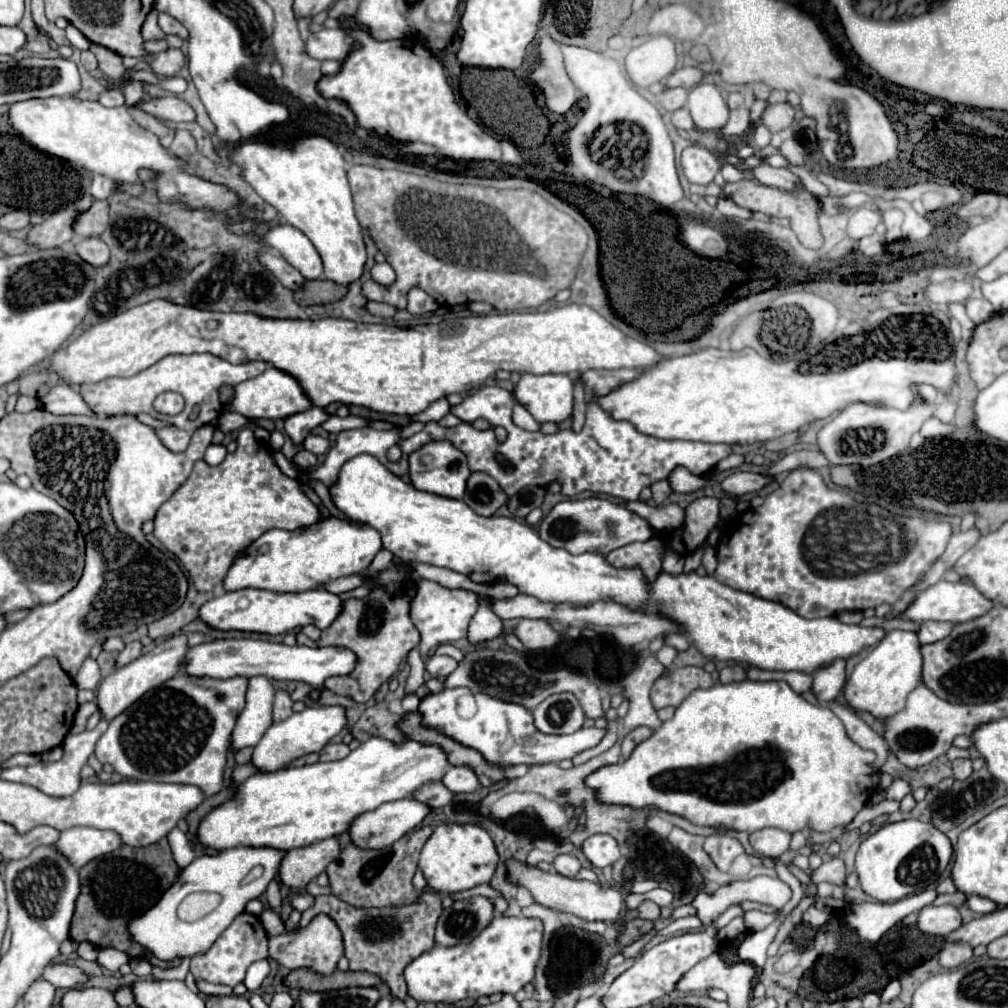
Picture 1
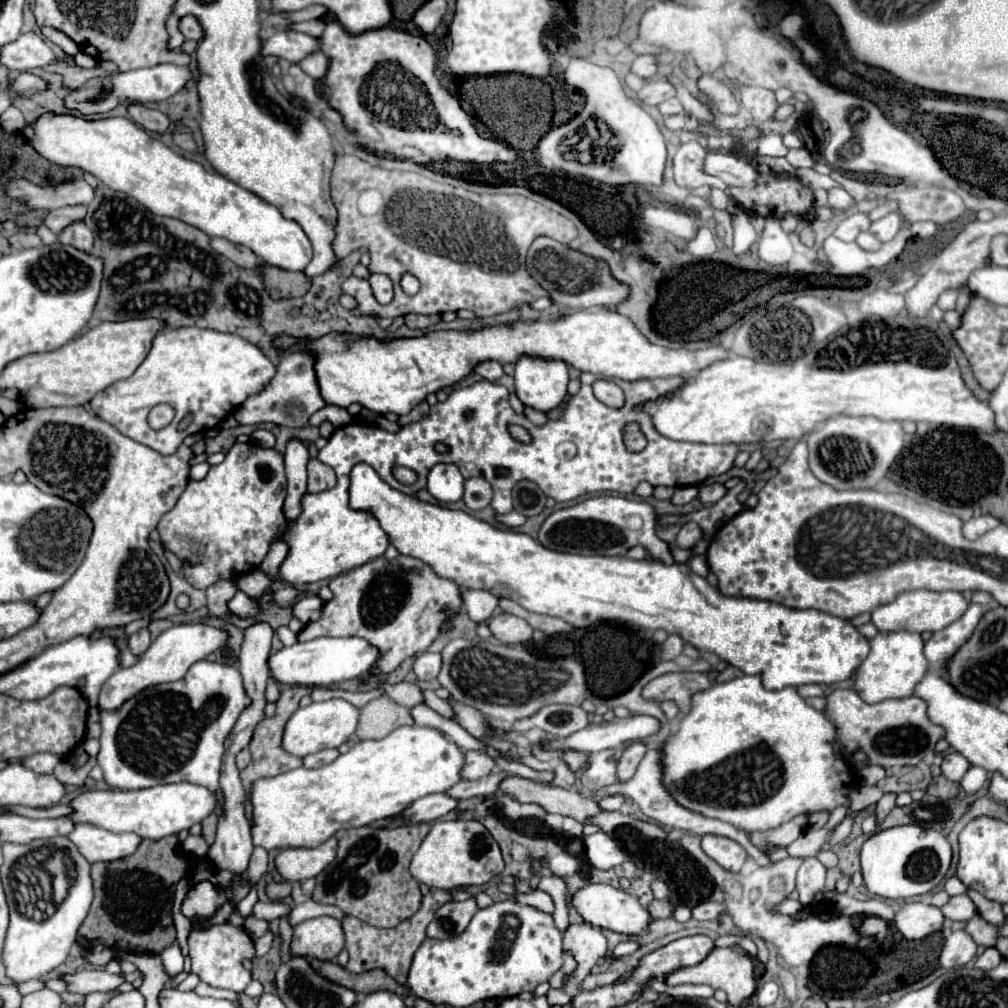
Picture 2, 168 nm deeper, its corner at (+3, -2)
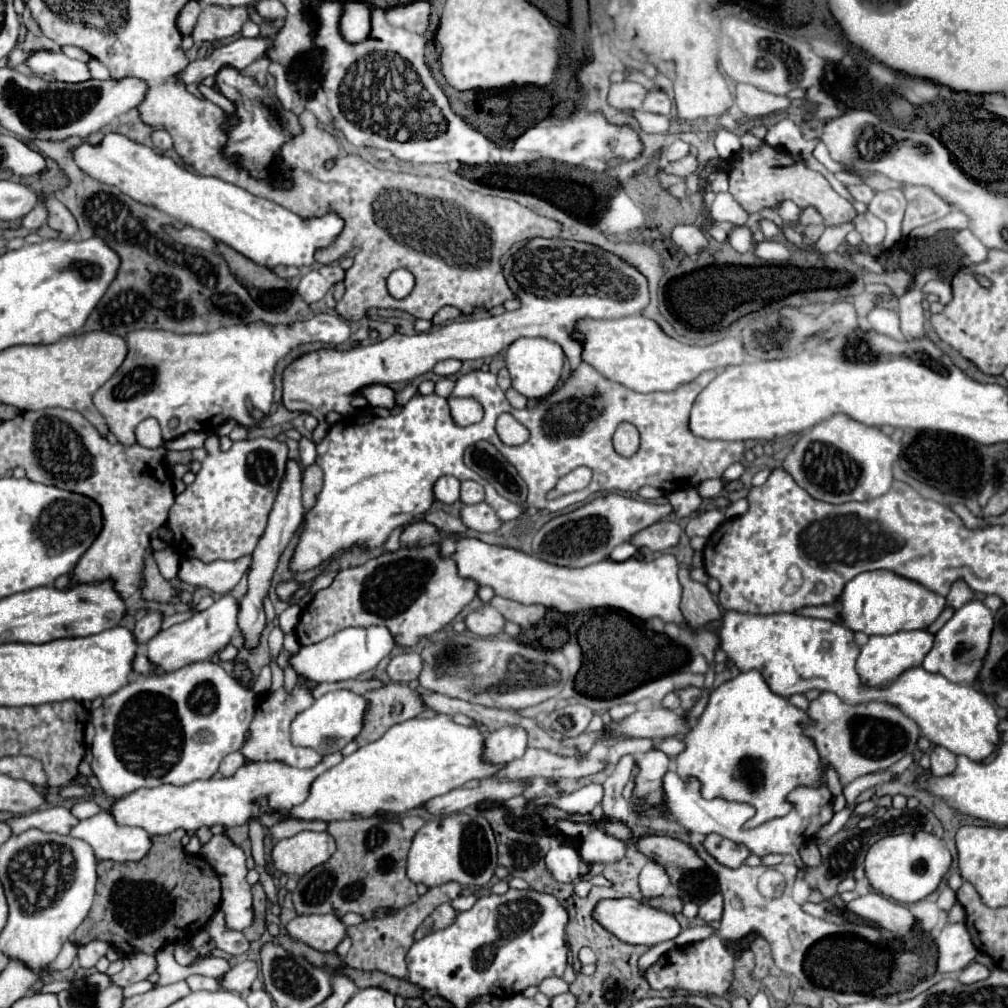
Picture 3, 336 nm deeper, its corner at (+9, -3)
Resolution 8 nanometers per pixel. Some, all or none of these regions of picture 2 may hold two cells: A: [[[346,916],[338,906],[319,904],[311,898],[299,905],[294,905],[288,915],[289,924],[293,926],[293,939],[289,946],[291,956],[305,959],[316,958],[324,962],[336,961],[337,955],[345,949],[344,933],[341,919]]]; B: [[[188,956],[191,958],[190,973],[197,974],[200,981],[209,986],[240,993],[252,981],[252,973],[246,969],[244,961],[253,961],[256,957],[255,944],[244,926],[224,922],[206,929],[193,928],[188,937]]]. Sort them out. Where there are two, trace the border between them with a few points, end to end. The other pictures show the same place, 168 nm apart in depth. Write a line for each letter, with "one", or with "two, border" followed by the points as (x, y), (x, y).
A: two, border (339, 921), (335, 917), (325, 914), (305, 919), (294, 928)
B: one

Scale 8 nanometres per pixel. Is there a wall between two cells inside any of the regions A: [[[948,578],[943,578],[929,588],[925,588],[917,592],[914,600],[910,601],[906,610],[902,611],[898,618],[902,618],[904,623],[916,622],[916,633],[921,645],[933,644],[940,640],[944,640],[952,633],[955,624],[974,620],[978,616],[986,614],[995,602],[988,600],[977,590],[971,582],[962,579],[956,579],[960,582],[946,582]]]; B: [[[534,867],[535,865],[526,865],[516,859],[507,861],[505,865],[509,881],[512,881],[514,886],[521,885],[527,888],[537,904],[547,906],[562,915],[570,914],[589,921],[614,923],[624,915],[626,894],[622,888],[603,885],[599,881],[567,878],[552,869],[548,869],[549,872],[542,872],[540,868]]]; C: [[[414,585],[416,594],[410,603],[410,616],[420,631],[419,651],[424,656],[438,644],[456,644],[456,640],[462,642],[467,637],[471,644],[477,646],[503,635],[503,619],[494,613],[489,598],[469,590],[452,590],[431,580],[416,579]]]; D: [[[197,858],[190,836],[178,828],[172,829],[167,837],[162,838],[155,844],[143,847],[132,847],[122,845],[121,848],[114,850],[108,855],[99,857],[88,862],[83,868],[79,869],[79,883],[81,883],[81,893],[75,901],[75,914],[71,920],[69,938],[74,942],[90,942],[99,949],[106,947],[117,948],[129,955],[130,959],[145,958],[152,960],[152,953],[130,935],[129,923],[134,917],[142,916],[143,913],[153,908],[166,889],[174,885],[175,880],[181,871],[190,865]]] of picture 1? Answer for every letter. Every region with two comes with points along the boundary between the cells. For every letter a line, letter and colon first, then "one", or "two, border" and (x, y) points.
A: two, border (954, 625), (949, 621), (929, 620), (924, 621), (917, 627)
B: one
C: two, border (480, 597), (477, 608), (468, 623), (467, 636)
D: two, border (167, 837), (171, 856), (178, 868), (176, 871), (178, 875)

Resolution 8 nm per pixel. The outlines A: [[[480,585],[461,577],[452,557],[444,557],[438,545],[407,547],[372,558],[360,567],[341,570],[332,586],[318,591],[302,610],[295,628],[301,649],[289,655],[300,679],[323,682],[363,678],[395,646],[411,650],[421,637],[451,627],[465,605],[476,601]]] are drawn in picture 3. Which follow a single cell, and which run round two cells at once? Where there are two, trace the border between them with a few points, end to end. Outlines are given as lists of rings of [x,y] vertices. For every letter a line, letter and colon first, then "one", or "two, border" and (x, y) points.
A: two, border (396, 645), (388, 629), (383, 624), (375, 624), (342, 628), (318, 642), (302, 646)

